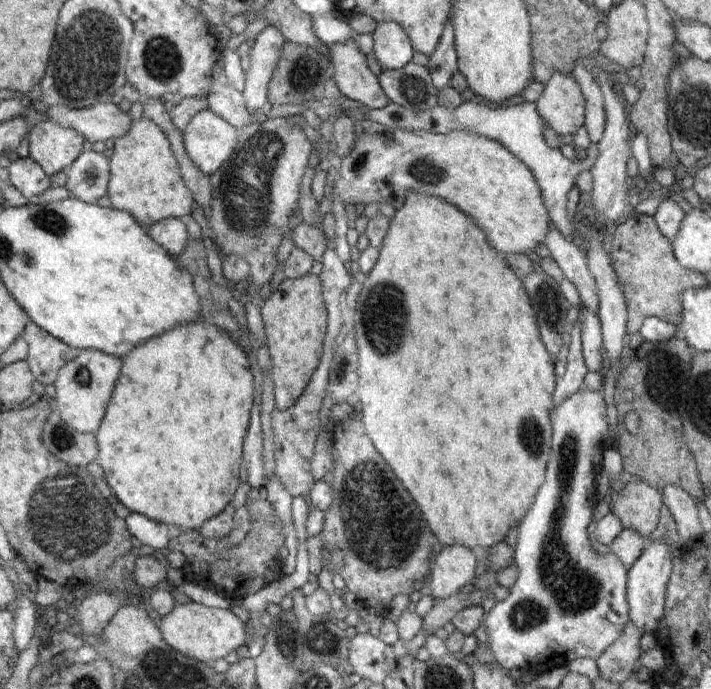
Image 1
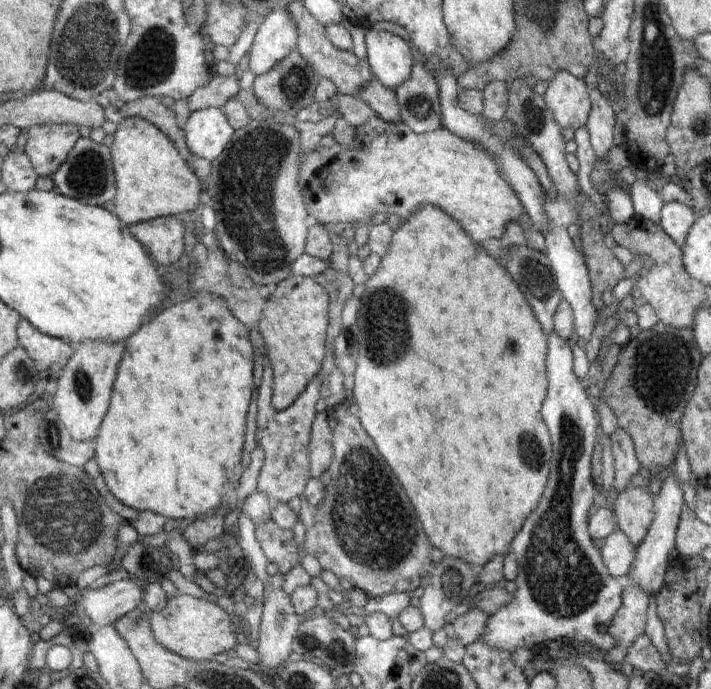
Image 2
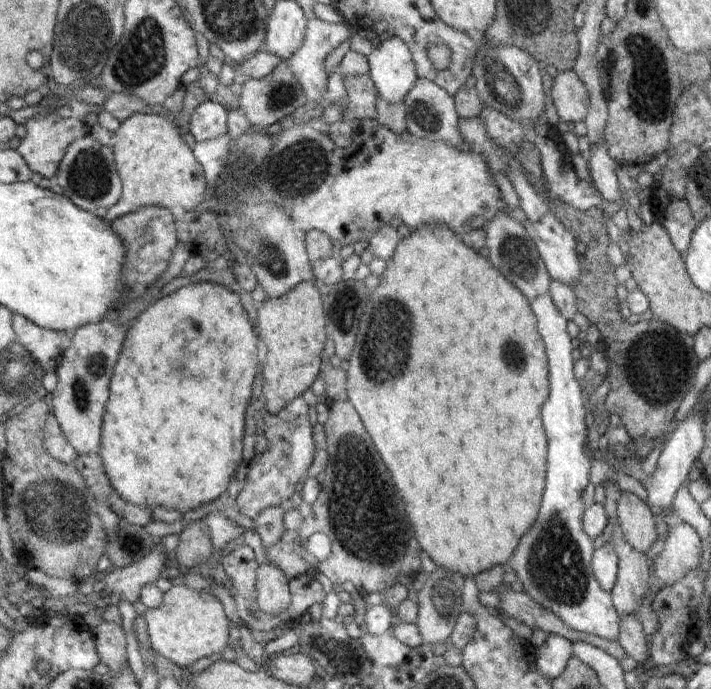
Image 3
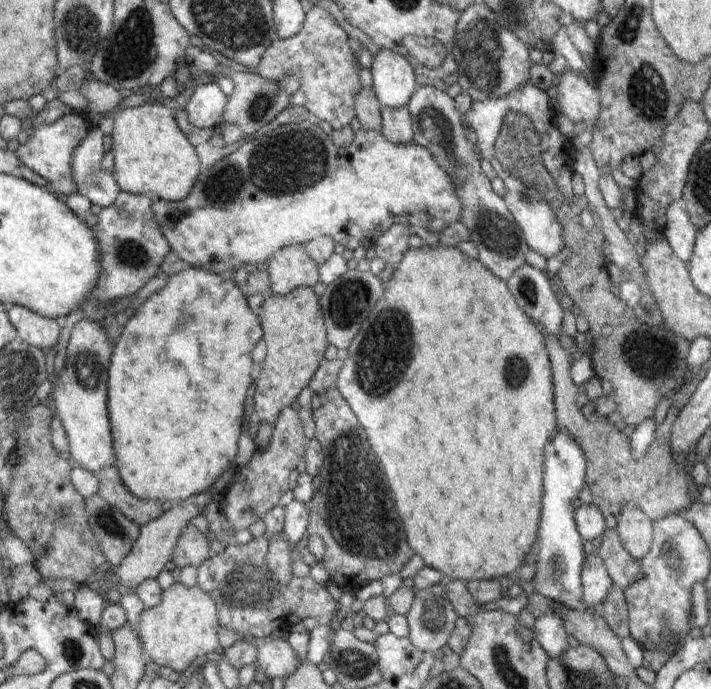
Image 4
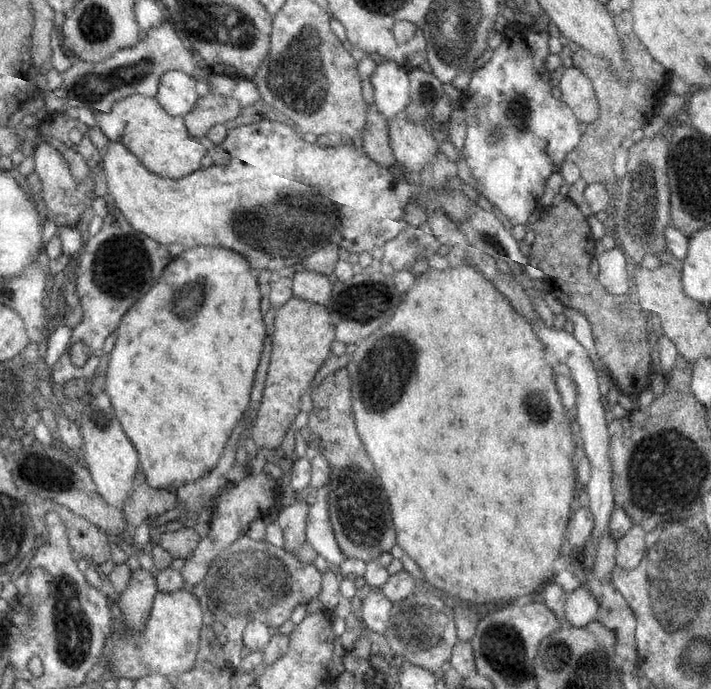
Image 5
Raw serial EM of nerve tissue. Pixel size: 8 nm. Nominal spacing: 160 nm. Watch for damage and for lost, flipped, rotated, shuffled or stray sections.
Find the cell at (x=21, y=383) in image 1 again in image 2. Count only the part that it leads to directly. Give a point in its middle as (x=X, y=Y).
(x=12, y=382)

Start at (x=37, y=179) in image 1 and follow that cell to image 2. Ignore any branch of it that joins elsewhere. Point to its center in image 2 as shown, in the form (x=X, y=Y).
(x=19, y=175)

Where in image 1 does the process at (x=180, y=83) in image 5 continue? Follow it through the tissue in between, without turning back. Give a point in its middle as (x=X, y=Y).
(x=209, y=141)

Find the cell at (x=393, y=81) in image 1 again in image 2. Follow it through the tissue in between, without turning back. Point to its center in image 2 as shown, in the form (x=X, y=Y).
(x=420, y=98)

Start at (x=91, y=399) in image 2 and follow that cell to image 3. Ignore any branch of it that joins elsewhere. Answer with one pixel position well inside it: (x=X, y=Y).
(x=79, y=403)

